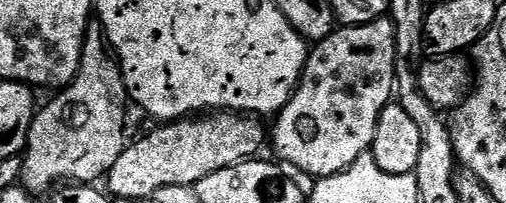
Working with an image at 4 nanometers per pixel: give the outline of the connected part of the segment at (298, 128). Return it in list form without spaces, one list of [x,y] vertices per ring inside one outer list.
[[[388,16],[378,17],[366,25],[338,27],[330,37],[316,42],[308,50],[301,80],[297,82],[289,102],[276,114],[274,121],[277,122],[271,125],[271,149],[273,145],[274,151],[278,153],[276,156],[286,166],[294,165],[295,168],[310,173],[313,179],[330,177],[344,169],[350,169],[373,148],[379,115],[383,107],[390,104],[395,93],[394,63],[395,31]]]

